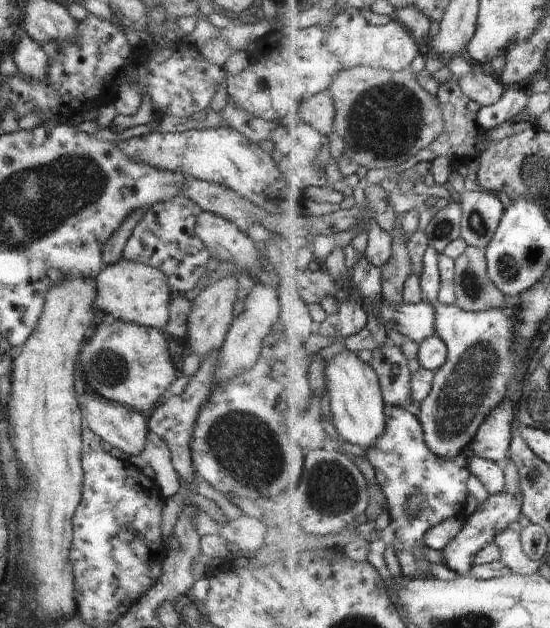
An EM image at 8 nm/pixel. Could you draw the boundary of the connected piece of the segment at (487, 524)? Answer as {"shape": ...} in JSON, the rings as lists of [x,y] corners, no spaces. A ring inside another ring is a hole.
{"shape":[[[509,491],[491,495],[491,499],[487,503],[483,503],[477,511],[466,515],[465,527],[463,527],[461,535],[457,535],[457,539],[451,541],[445,551],[441,551],[445,555],[447,567],[459,575],[471,576],[481,550],[495,542],[497,534],[501,533],[501,531],[507,531],[511,523],[519,521],[524,513],[523,508],[524,500],[522,495],[515,497],[515,495],[509,495]]]}

